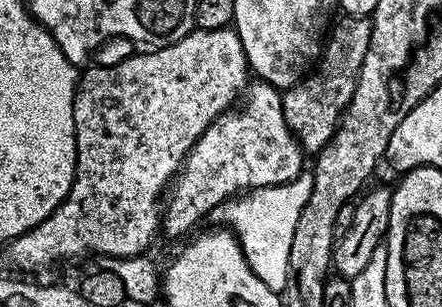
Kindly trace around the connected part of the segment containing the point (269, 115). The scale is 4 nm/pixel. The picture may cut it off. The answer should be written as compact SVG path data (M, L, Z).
M254 83L245 97L239 113L223 113L190 148L164 201L164 233L168 236L178 237L201 217L209 218L214 208L233 194L233 189L246 191L263 185L283 185L304 172L304 150L284 119L282 93L272 85Z

